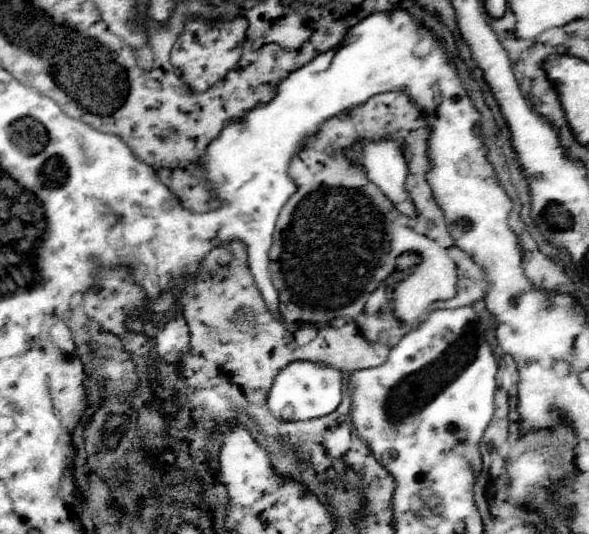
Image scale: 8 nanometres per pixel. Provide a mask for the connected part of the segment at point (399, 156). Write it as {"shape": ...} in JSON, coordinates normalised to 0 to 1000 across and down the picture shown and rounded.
{"shape":[[[654,262],[643,270],[616,266],[616,277],[586,281],[586,292],[599,303],[613,300],[623,333],[643,348],[681,397],[701,401],[701,382],[688,356],[691,307],[684,296],[684,270],[671,262]]]}

